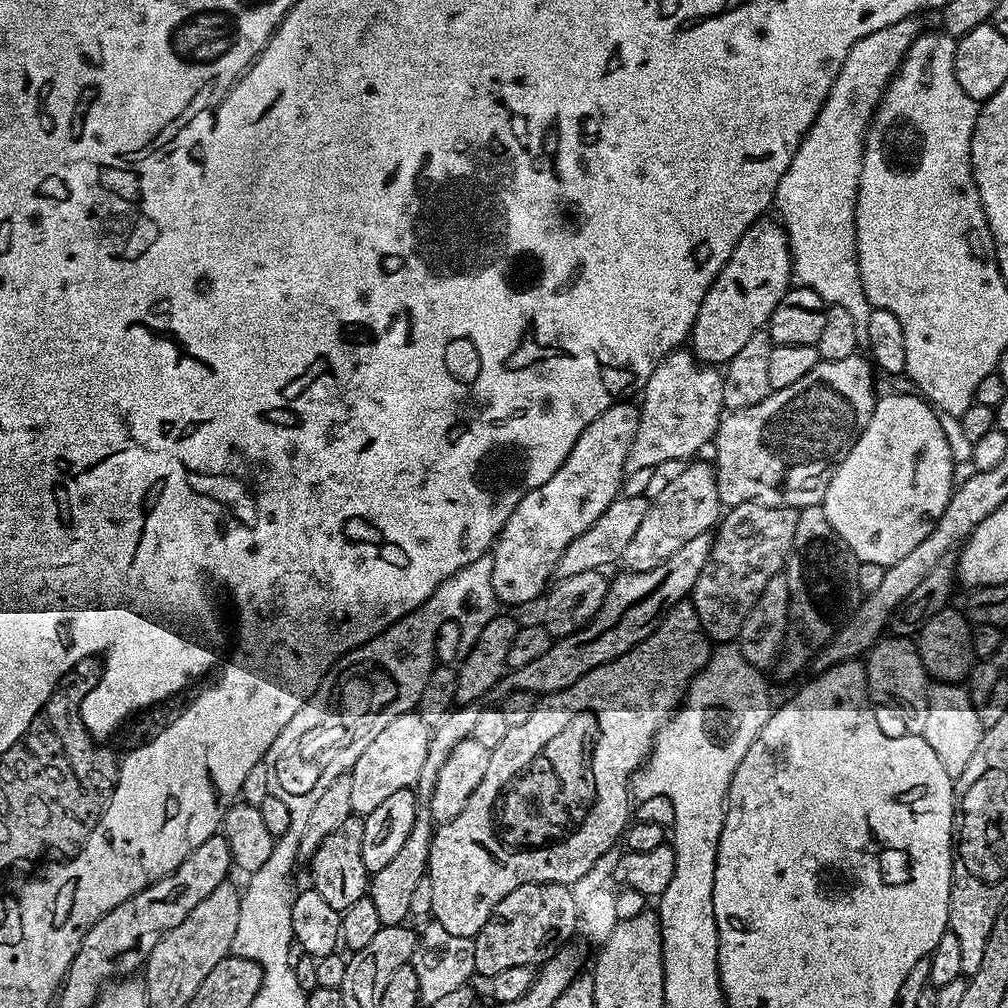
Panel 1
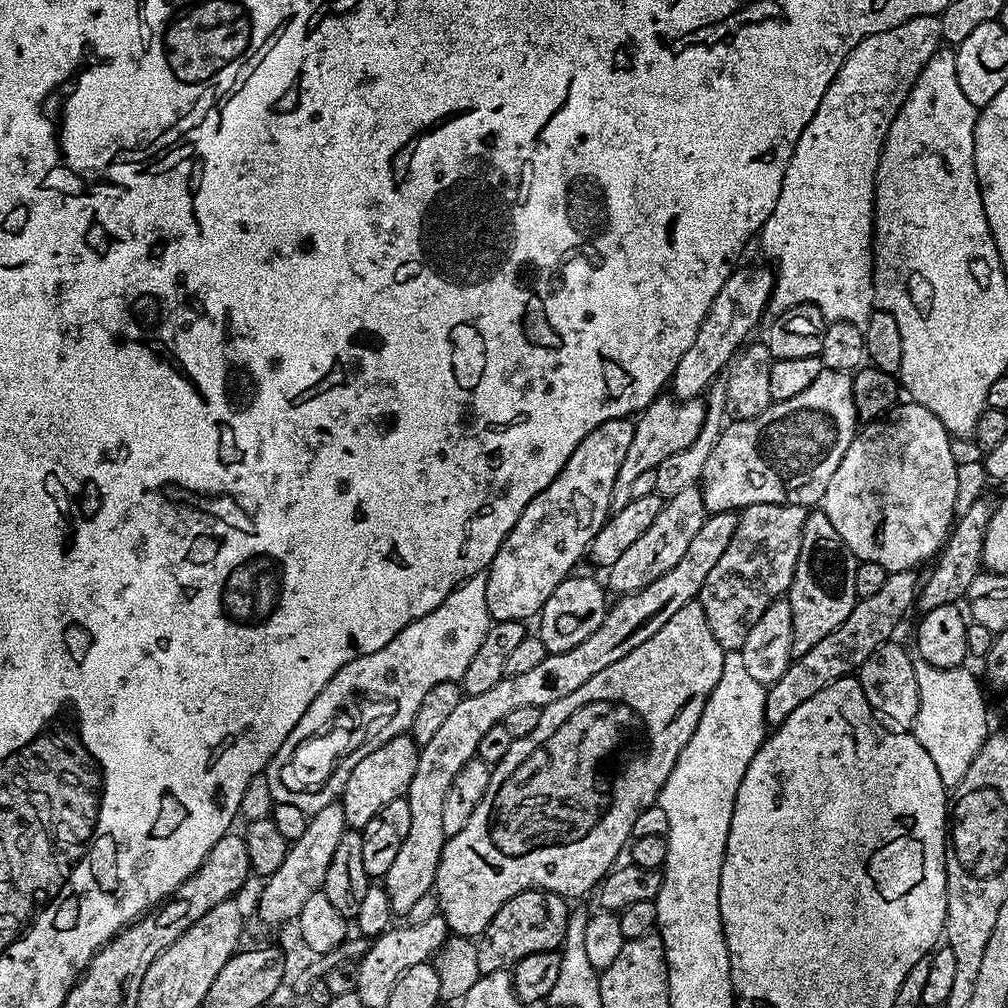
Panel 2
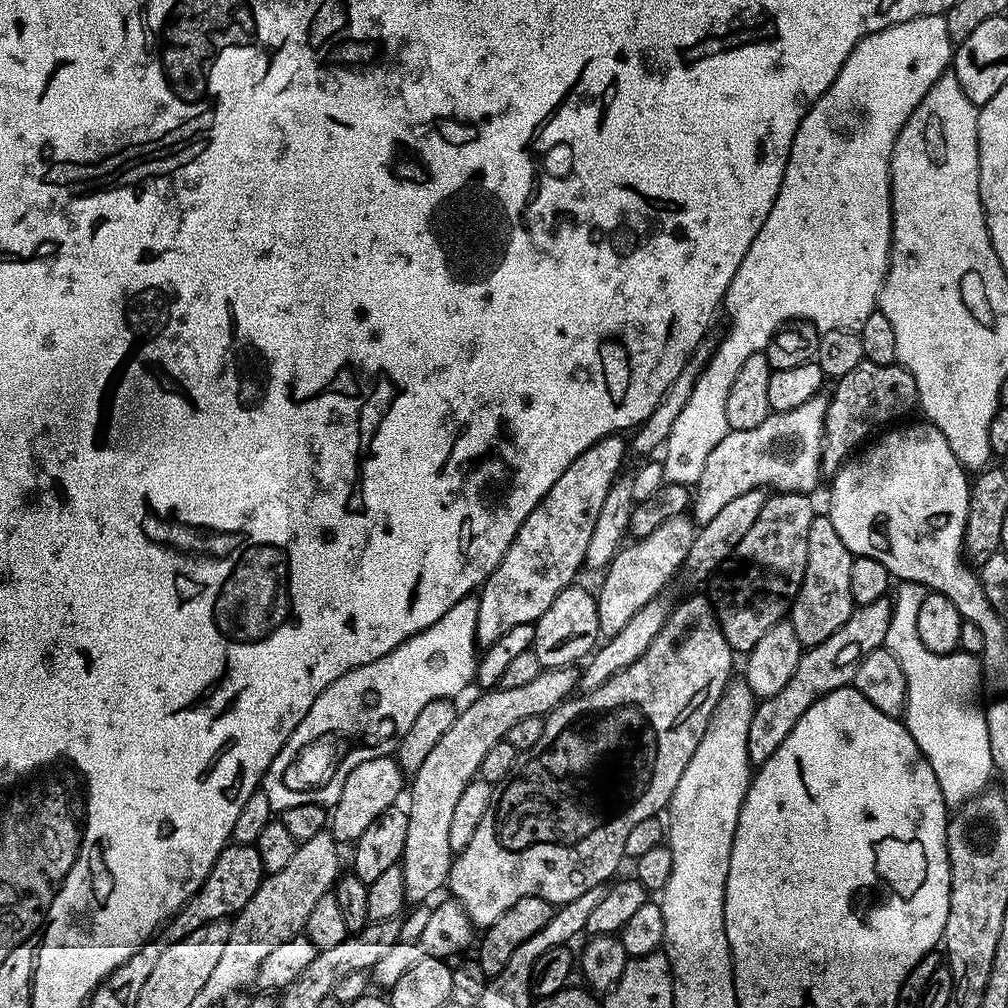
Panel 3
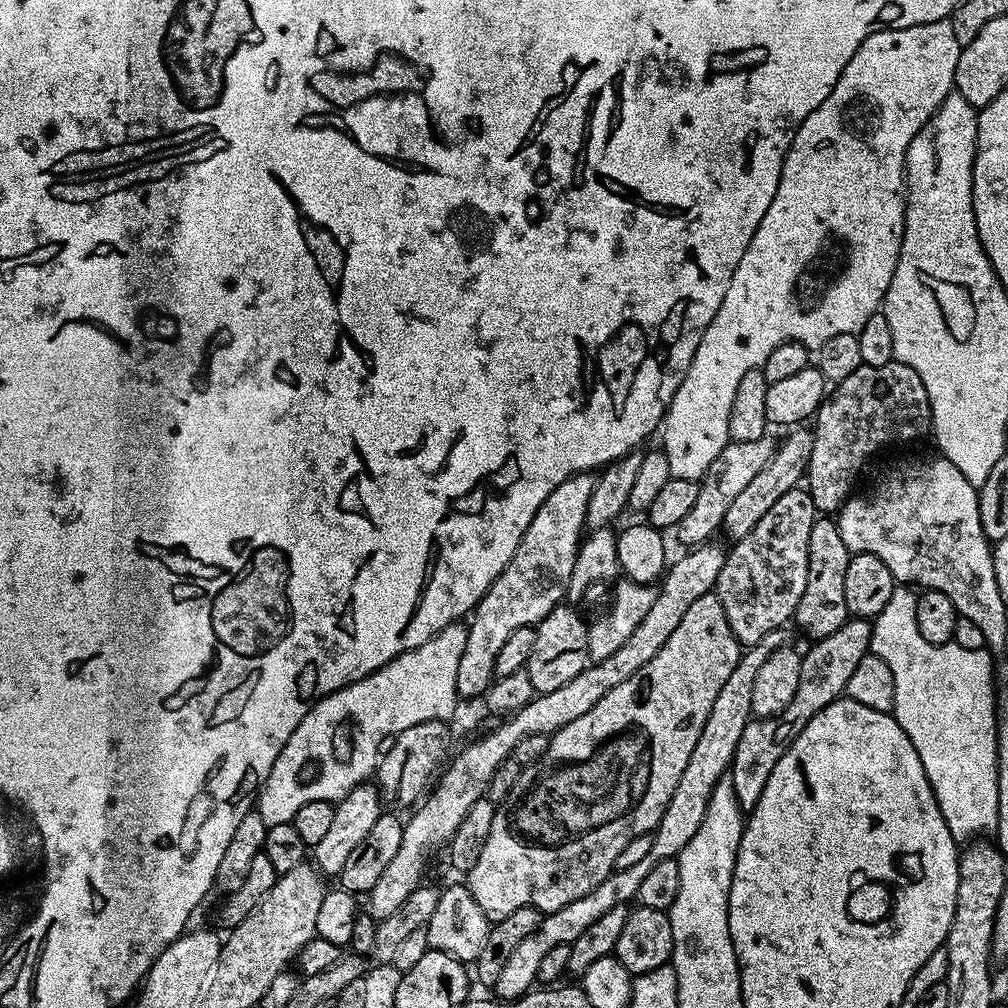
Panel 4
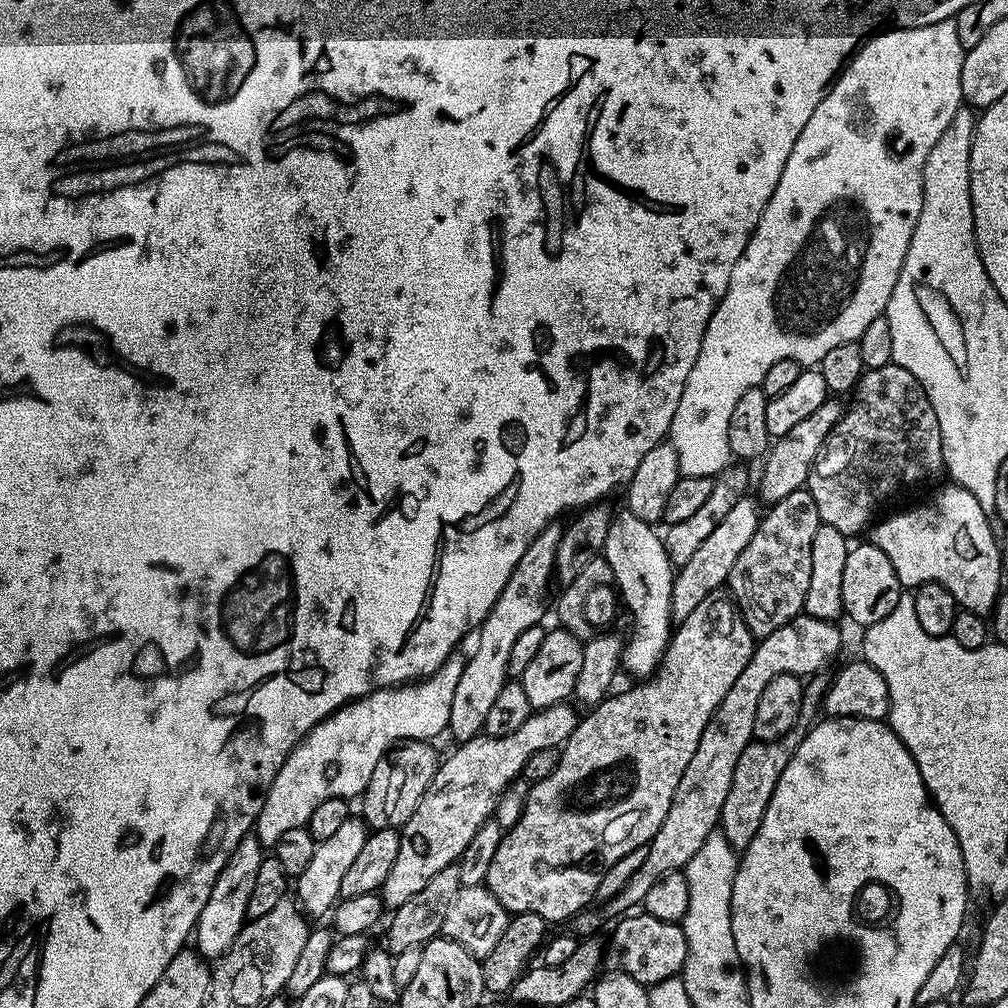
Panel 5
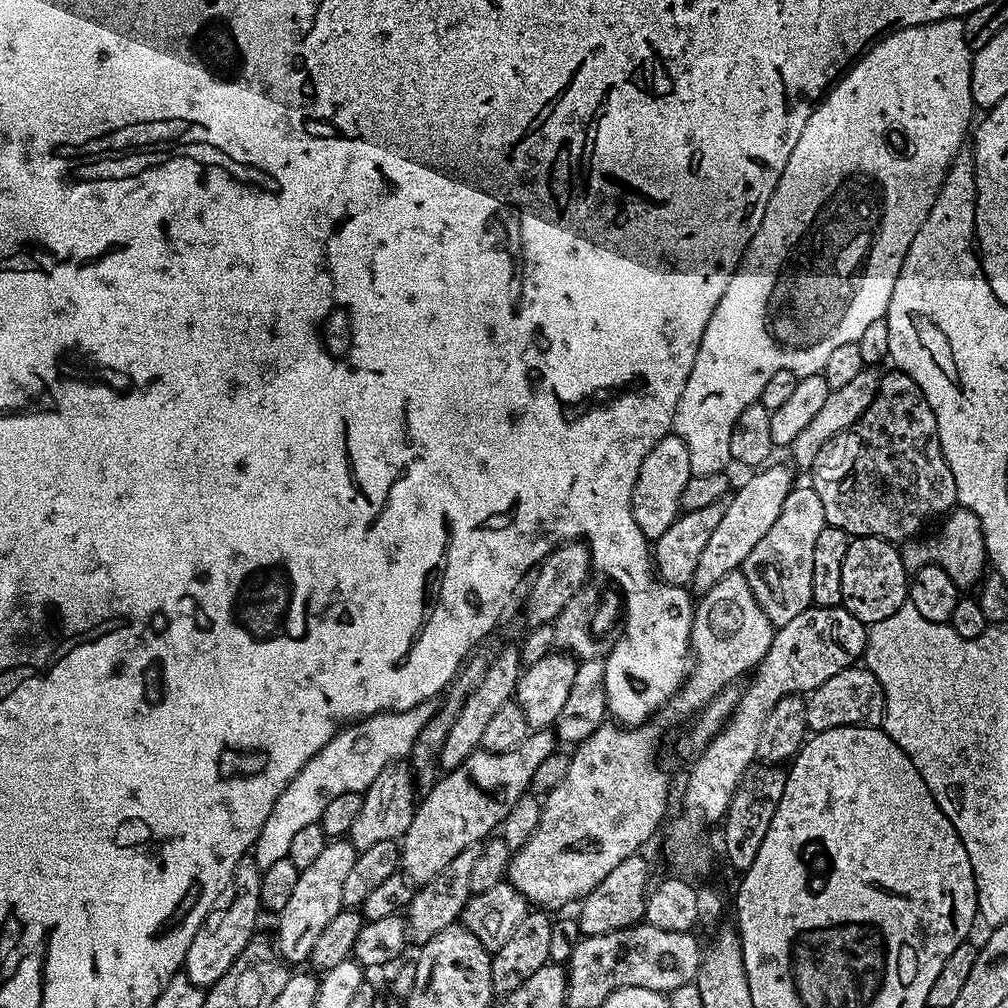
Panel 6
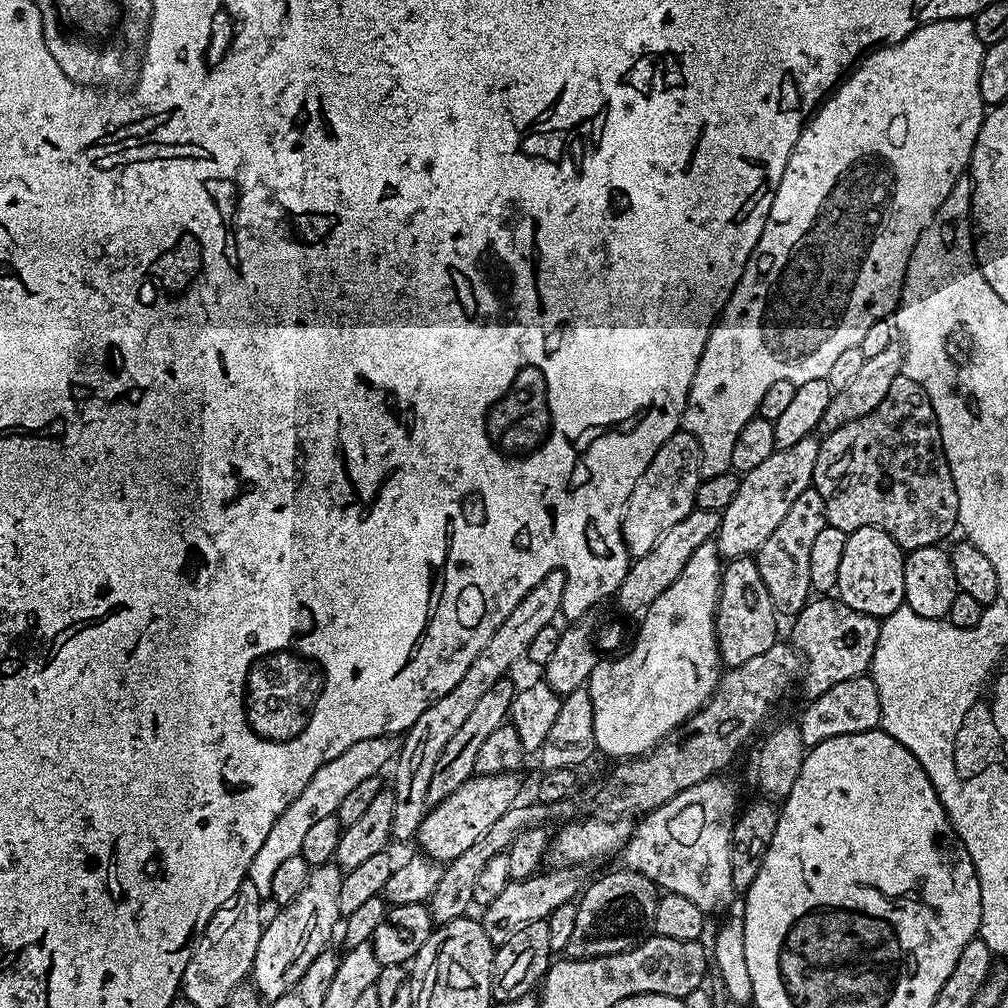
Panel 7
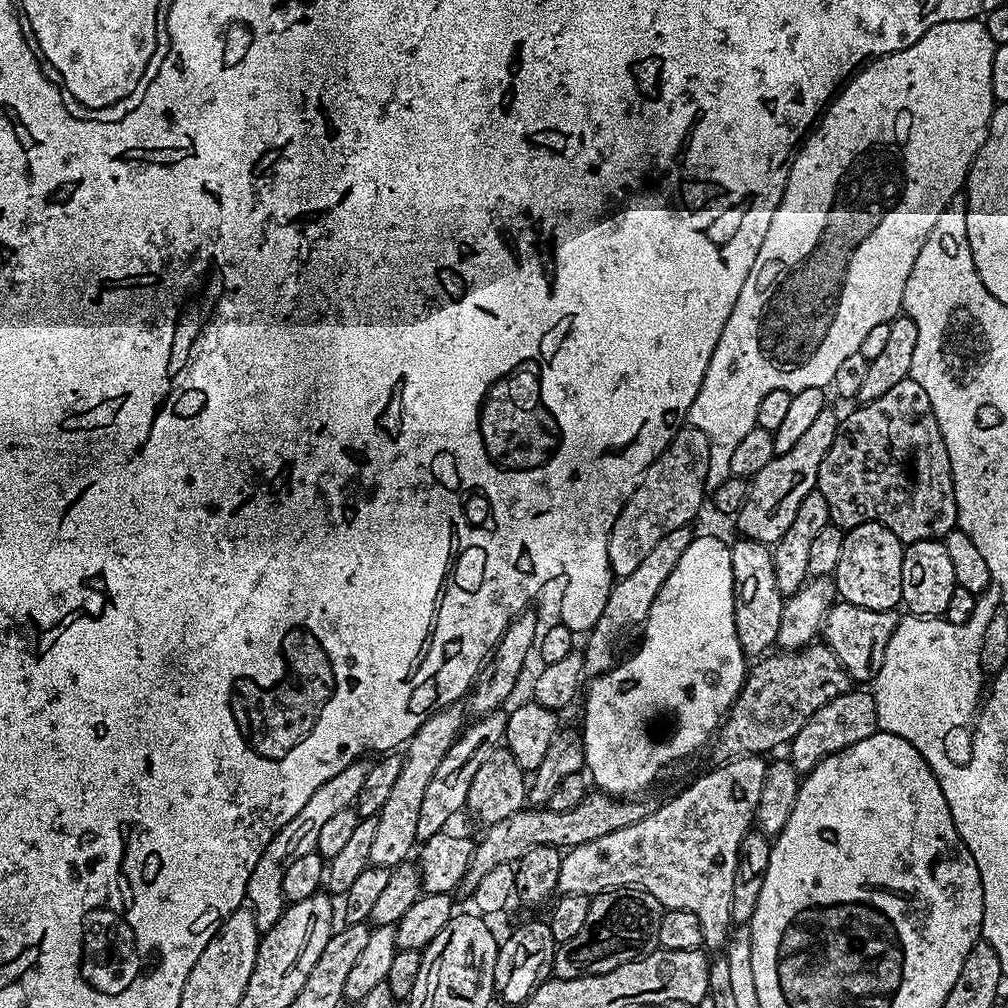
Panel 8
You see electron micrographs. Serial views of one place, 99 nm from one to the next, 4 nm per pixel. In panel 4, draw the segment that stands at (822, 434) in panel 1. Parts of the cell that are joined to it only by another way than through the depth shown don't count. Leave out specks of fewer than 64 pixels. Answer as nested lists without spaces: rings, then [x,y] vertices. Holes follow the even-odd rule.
[[[771,438],[754,442],[733,440],[725,446],[722,454],[718,454],[718,458],[710,462],[710,470],[706,470],[704,479],[699,481],[700,490],[698,499],[694,502],[694,510],[690,510],[690,514],[686,514],[686,518],[682,518],[682,522],[675,529],[674,535],[682,543],[688,544],[684,546],[709,543],[715,537],[712,535],[723,529],[726,510],[730,510],[734,498],[738,498],[739,492],[754,479],[754,474],[758,474],[758,470],[762,470],[770,462],[777,447],[777,441],[775,439],[772,441]]]

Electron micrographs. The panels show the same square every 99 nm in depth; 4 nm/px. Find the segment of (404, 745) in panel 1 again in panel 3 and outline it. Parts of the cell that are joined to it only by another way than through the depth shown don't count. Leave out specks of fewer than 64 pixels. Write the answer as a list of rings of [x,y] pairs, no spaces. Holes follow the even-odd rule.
[[[381,754],[370,758],[366,762],[362,762],[358,766],[354,766],[354,770],[350,770],[350,774],[346,774],[346,782],[342,786],[342,794],[338,794],[335,804],[330,808],[330,831],[332,837],[337,842],[355,842],[360,835],[366,831],[366,826],[370,826],[370,822],[374,822],[374,818],[378,818],[378,814],[382,814],[382,810],[393,807],[397,803],[396,800],[400,796],[400,791],[406,788],[406,774],[400,769],[400,763],[391,755]]]

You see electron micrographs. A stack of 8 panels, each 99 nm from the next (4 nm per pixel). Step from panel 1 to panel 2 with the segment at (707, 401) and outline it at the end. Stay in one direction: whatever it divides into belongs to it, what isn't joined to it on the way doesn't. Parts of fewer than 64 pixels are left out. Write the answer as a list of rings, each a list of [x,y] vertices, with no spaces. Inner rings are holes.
[[[661,394],[635,417],[634,438],[630,442],[630,447],[626,450],[626,459],[622,461],[622,466],[618,466],[618,478],[614,482],[612,491],[612,512],[622,510],[626,502],[632,499],[630,486],[645,470],[656,470],[659,464],[666,462],[670,454],[676,454],[678,450],[686,450],[698,436],[704,425],[704,414],[706,404],[703,399],[677,400],[668,394]]]

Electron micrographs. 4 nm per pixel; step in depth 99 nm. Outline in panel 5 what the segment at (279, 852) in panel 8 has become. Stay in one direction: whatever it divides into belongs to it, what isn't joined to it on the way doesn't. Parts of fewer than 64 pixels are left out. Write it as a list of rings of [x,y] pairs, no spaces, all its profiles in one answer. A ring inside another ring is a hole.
[[[453,654],[434,674],[423,680],[401,684],[395,688],[378,688],[360,700],[344,704],[337,712],[332,712],[321,724],[314,726],[305,734],[304,739],[293,748],[286,758],[282,770],[274,778],[270,790],[266,794],[266,802],[262,802],[262,810],[254,825],[254,834],[261,844],[274,846],[286,830],[294,830],[307,825],[310,814],[326,798],[342,798],[348,800],[352,796],[359,797],[370,782],[370,774],[374,774],[374,766],[387,754],[389,748],[399,744],[401,740],[431,741],[441,731],[447,729],[450,722],[450,702],[454,702],[454,689],[458,687],[458,678],[462,678],[465,657]]]

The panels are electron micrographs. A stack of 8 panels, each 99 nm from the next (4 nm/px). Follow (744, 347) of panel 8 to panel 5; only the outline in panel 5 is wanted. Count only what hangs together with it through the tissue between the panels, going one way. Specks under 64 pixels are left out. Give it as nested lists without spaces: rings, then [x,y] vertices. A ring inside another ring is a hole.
[[[955,19],[934,22],[930,26],[881,31],[860,45],[852,59],[844,65],[840,75],[822,98],[822,102],[818,102],[818,110],[810,114],[810,122],[806,122],[802,134],[798,134],[798,142],[794,142],[794,150],[790,150],[790,158],[786,158],[782,178],[778,178],[778,186],[774,186],[774,194],[770,194],[770,202],[766,202],[762,210],[762,218],[758,218],[758,226],[750,242],[746,242],[746,250],[734,266],[734,274],[730,274],[730,286],[726,286],[726,294],[720,299],[719,306],[714,310],[706,326],[706,334],[702,338],[702,346],[698,350],[694,370],[690,370],[690,378],[686,378],[682,398],[678,398],[678,410],[674,410],[667,439],[674,446],[674,450],[678,450],[681,476],[714,478],[723,468],[729,467],[732,456],[728,441],[730,414],[734,414],[734,406],[738,398],[742,398],[742,394],[746,394],[748,388],[759,388],[763,385],[766,370],[770,370],[774,362],[794,360],[802,366],[819,365],[820,360],[826,358],[827,352],[834,346],[842,346],[842,342],[859,340],[862,330],[866,330],[866,326],[870,326],[874,318],[885,315],[890,294],[894,294],[894,282],[898,282],[902,262],[906,262],[906,250],[910,250],[910,238],[914,238],[914,226],[918,226],[918,214],[922,214],[926,158],[930,150],[934,150],[934,142],[942,138],[954,114],[958,114],[958,110],[964,104],[962,62],[965,51],[966,49],[958,42]]]

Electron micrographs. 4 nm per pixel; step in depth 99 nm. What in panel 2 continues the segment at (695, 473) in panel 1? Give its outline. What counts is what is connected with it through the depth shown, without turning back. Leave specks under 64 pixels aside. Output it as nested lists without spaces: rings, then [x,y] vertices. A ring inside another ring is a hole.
[[[699,487],[683,488],[678,490],[678,494],[667,497],[658,518],[654,518],[651,523],[650,530],[646,530],[646,534],[642,534],[642,538],[638,538],[638,542],[629,546],[626,554],[622,554],[622,558],[618,558],[618,562],[614,562],[612,567],[607,569],[607,587],[611,591],[613,588],[616,594],[627,594],[642,590],[650,582],[662,578],[662,574],[666,574],[666,570],[673,568],[682,558],[682,554],[686,554],[686,546],[690,546],[694,534],[702,530],[705,519]]]

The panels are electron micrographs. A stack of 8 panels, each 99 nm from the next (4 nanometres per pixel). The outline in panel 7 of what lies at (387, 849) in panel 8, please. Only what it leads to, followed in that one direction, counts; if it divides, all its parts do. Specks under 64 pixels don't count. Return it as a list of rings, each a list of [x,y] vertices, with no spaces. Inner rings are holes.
[[[563,571],[551,572],[510,610],[510,618],[494,630],[490,642],[482,646],[482,654],[470,662],[470,670],[462,674],[462,682],[450,690],[438,702],[434,702],[414,722],[414,726],[403,733],[402,743],[395,757],[396,777],[390,784],[390,790],[394,794],[394,824],[392,826],[392,840],[412,840],[416,831],[422,826],[424,816],[428,812],[429,805],[426,802],[426,790],[430,786],[430,778],[434,778],[434,766],[438,766],[438,758],[442,758],[442,750],[446,750],[446,742],[458,734],[458,729],[465,724],[466,718],[474,710],[474,705],[490,691],[494,682],[505,679],[508,671],[521,659],[527,657],[530,650],[530,642],[543,630],[545,626],[556,624],[564,607],[564,591],[566,590],[566,578]]]

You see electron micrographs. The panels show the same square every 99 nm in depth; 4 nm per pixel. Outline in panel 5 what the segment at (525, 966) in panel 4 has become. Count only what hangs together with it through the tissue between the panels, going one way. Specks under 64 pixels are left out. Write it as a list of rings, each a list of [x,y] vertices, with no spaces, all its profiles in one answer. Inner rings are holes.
[[[801,614],[778,626],[774,634],[763,637],[753,647],[750,662],[746,662],[746,667],[742,674],[738,674],[734,686],[730,686],[726,698],[718,702],[718,710],[714,710],[706,730],[702,730],[702,742],[698,742],[698,750],[694,750],[694,758],[690,758],[690,766],[686,766],[686,774],[682,774],[682,782],[678,782],[678,790],[674,790],[674,798],[670,802],[670,810],[666,810],[662,826],[646,845],[646,859],[642,866],[634,870],[626,886],[622,886],[622,890],[618,890],[614,898],[599,905],[601,913],[585,910],[574,917],[577,933],[595,933],[604,916],[620,918],[639,909],[644,903],[646,893],[654,886],[654,882],[658,882],[658,878],[683,870],[690,858],[698,854],[702,842],[706,842],[706,838],[717,831],[722,802],[726,802],[726,794],[730,794],[730,778],[734,778],[734,766],[738,763],[738,757],[748,744],[753,743],[752,731],[762,690],[766,690],[770,678],[783,672],[801,678],[819,673],[823,669],[820,667],[840,652],[840,632],[834,625],[836,624],[831,619],[815,614]]]

